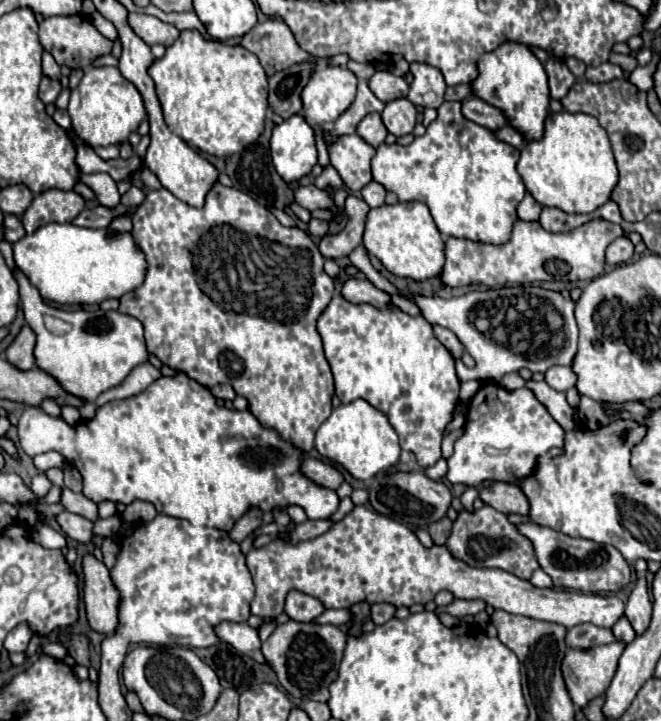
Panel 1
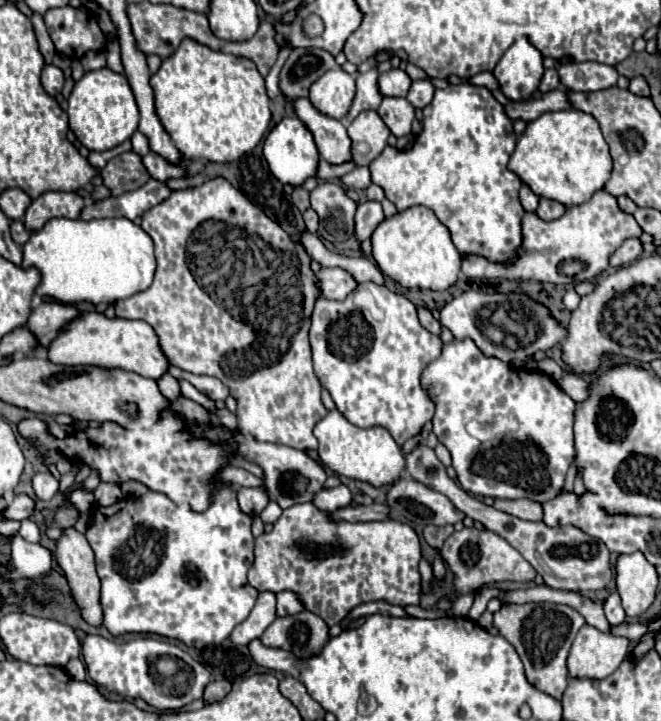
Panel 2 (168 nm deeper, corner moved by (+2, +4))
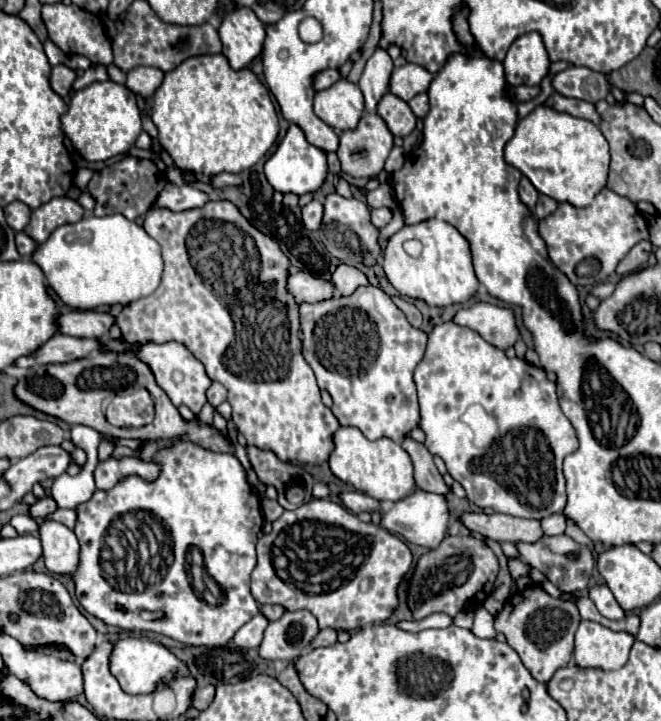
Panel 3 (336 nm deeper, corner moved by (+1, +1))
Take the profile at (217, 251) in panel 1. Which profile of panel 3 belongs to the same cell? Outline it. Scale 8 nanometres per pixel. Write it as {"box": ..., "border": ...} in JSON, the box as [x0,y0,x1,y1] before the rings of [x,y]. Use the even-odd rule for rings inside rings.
{"box":[117,201,339,467],"border":[[[209,201],[203,209],[189,209],[181,213],[155,207],[145,215],[143,227],[161,245],[165,271],[155,293],[129,303],[117,317],[123,339],[127,339],[127,343],[141,345],[167,341],[183,343],[205,365],[207,375],[227,387],[229,403],[233,407],[233,423],[249,445],[271,451],[281,461],[295,465],[315,467],[325,463],[331,455],[331,449],[335,447],[333,435],[335,429],[339,429],[339,421],[333,411],[321,403],[315,373],[303,359],[301,339],[297,337],[301,331],[299,307],[285,289],[289,259],[283,255],[279,243],[257,231],[229,201]],[[243,233],[255,243],[255,253],[247,249],[247,239],[243,239]],[[223,289],[227,291],[223,293]],[[277,297],[287,297],[287,303],[283,305]],[[239,301],[261,303],[255,303],[251,313],[249,309],[243,309],[245,305]],[[235,305],[241,309],[235,311]],[[237,327],[257,327],[257,333]]]}

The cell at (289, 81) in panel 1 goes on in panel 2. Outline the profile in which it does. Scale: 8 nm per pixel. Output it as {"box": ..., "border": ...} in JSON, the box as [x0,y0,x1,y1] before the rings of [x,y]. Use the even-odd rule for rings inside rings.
{"box":[278,48,336,116],"border":[[[294,48],[280,70],[278,88],[288,116],[294,114],[294,102],[308,98],[308,88],[326,70],[336,68],[334,56],[322,48]]]}

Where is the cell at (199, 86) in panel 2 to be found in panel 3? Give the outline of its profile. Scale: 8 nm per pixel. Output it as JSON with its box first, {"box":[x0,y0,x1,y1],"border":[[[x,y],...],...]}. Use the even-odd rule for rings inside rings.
{"box":[151,55,279,177],"border":[[[223,55],[191,57],[171,73],[165,73],[161,87],[155,91],[153,97],[151,119],[159,131],[157,139],[161,147],[171,155],[175,165],[179,169],[205,173],[209,177],[219,175],[223,171],[241,173],[253,167],[259,159],[267,155],[279,135],[277,113],[265,85],[249,69],[233,71],[227,57]]]}

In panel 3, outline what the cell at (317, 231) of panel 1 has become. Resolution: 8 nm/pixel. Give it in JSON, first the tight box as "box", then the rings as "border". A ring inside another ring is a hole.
{"box":[301,199,323,231],"border":[[[313,199],[313,201],[307,203],[301,211],[303,211],[303,225],[305,225],[309,231],[319,229],[321,217],[323,217],[323,205]]]}

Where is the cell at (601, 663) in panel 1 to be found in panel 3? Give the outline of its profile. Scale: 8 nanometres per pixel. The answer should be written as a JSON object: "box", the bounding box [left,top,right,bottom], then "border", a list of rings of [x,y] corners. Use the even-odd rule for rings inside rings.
{"box":[575,619,635,669],"border":[[[581,619],[575,633],[575,661],[579,667],[619,669],[627,663],[633,643],[635,637],[627,631],[613,631]]]}

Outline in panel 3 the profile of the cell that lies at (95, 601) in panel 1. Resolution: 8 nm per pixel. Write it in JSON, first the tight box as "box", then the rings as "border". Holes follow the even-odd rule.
{"box":[35,519,79,573],"border":[[[35,519],[39,525],[39,539],[43,545],[43,559],[51,573],[73,573],[79,563],[79,541],[75,533],[63,523],[49,519]]]}

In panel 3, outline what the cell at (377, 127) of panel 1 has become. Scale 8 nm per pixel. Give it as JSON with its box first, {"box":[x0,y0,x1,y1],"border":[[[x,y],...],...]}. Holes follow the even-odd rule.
{"box":[337,113,393,179],"border":[[[365,113],[359,121],[359,127],[353,131],[343,131],[339,137],[337,157],[341,161],[341,171],[353,179],[371,179],[377,177],[385,165],[385,159],[393,147],[393,135],[387,129],[385,121],[377,113]]]}

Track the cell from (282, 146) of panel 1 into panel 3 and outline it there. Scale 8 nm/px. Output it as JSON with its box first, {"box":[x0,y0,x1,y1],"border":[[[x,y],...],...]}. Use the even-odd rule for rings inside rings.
{"box":[265,125,327,195],"border":[[[291,125],[285,139],[277,145],[275,153],[267,159],[265,163],[265,177],[273,185],[275,191],[279,193],[295,193],[295,195],[305,195],[305,193],[315,193],[327,175],[327,159],[325,151],[317,149],[311,145],[299,125]]]}

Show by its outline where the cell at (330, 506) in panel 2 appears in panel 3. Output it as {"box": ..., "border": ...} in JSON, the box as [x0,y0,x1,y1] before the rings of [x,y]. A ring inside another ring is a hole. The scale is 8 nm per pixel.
{"box":[341,491,381,513],"border":[[[351,491],[351,493],[343,493],[341,495],[345,507],[353,513],[361,513],[361,511],[367,511],[367,513],[375,513],[379,511],[381,513],[381,503],[365,493],[359,493],[359,491]]]}

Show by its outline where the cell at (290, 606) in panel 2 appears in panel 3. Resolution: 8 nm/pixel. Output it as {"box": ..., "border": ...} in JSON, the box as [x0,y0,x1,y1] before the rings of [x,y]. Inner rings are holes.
{"box":[259,605,285,621],"border":[[[261,605],[259,609],[261,609],[261,615],[267,617],[267,621],[277,621],[285,613],[281,605]]]}

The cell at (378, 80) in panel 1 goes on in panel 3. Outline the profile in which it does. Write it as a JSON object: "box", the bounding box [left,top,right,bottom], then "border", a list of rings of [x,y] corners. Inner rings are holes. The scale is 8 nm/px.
{"box":[391,63,433,101],"border":[[[405,63],[403,67],[397,67],[391,75],[391,93],[401,97],[403,101],[413,99],[419,93],[425,93],[433,81],[433,73],[423,69],[415,63]]]}

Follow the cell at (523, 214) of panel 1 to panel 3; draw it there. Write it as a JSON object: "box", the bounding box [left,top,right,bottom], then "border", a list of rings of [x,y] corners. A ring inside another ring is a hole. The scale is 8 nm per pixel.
{"box":[519,177,539,209],"border":[[[523,177],[521,183],[519,183],[519,197],[521,197],[521,201],[523,201],[529,209],[535,209],[535,203],[537,203],[539,191],[531,185],[531,181],[529,181],[527,177]]]}

